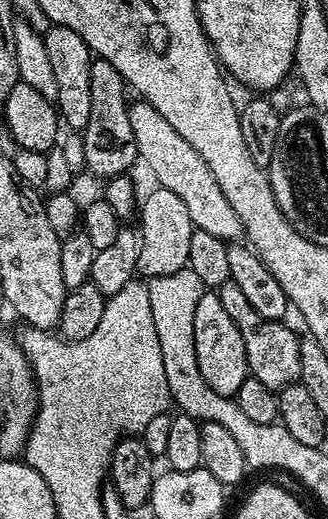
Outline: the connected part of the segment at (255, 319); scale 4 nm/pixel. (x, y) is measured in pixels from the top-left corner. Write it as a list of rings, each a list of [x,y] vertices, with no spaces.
[[[232,280],[226,281],[216,291],[220,303],[224,303],[232,323],[240,327],[240,339],[244,339],[244,351],[250,368],[249,376],[260,379],[264,387],[275,391],[295,384],[301,378],[300,337],[282,321],[269,321],[260,315],[248,303],[247,297],[240,292],[240,287]]]

